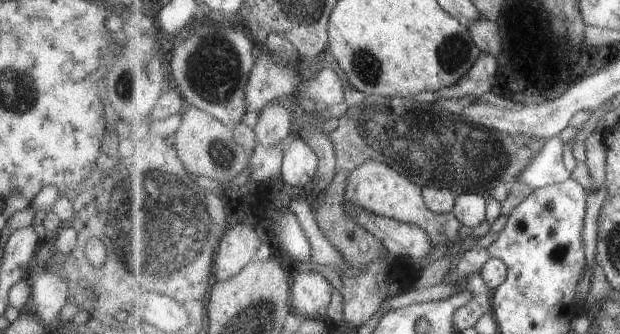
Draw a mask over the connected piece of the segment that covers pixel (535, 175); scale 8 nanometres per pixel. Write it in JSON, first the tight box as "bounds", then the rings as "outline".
{"bounds":[512,136,570,189],"outline":[[[555,136],[548,140],[544,150],[512,181],[539,189],[559,185],[568,179],[570,172],[564,166],[564,142],[560,136]]]}

